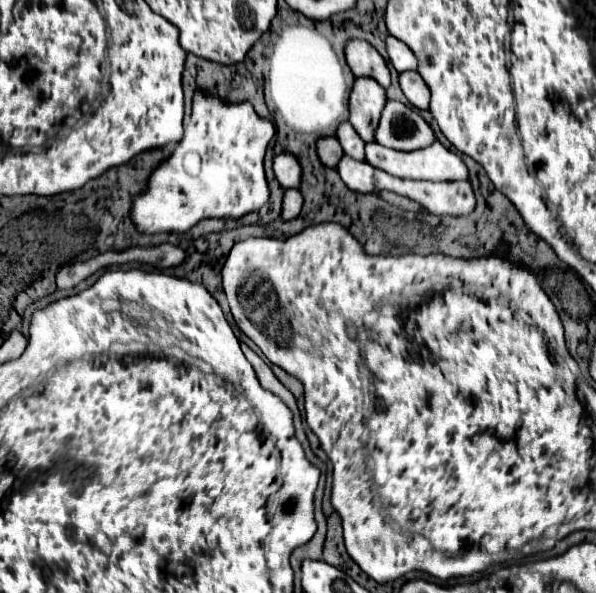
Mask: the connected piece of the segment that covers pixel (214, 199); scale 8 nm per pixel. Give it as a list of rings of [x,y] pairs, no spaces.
[[[198,89],[194,93],[192,117],[186,127],[184,139],[176,145],[170,159],[164,159],[162,163],[158,163],[158,167],[150,173],[146,181],[146,191],[134,195],[132,199],[130,221],[134,223],[136,231],[142,235],[186,233],[202,219],[214,219],[214,217],[216,219],[222,219],[222,217],[240,219],[248,213],[260,211],[270,199],[270,189],[268,189],[266,175],[264,175],[264,155],[266,155],[268,143],[272,141],[274,133],[276,133],[274,123],[268,119],[262,119],[254,111],[252,103],[248,101],[228,103],[218,95]]]

